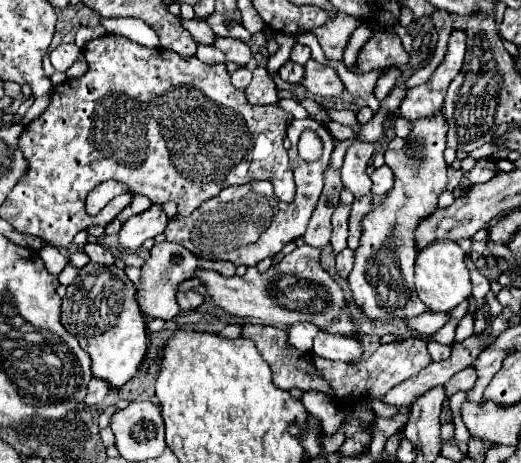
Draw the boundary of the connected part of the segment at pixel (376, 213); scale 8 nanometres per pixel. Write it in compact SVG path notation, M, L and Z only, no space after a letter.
M442 112L436 116L420 118L412 122L410 136L402 150L386 150L386 166L394 172L394 186L386 194L384 202L362 218L362 238L356 250L356 262L348 276L356 304L372 320L380 318L410 318L426 312L424 302L414 290L414 260L416 240L414 230L424 216L430 216L438 208L438 196L448 184L448 166L444 162L448 124Z

